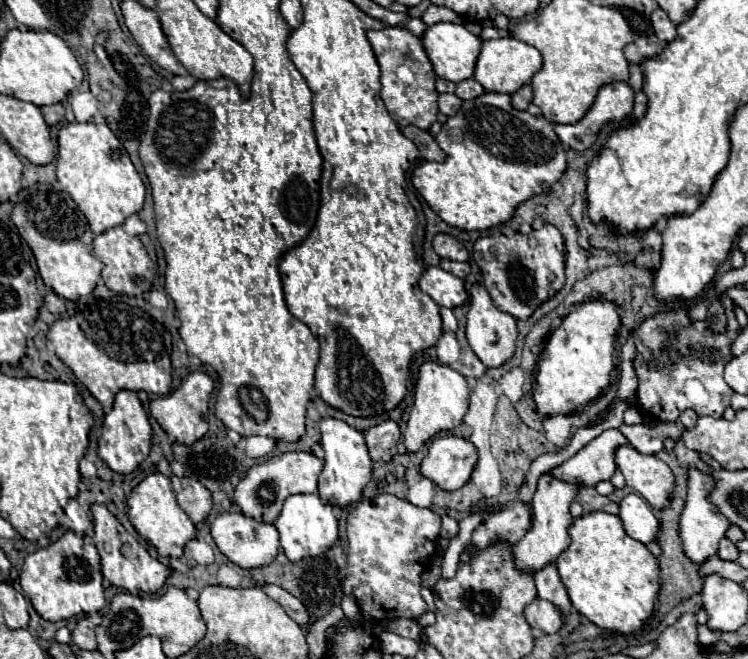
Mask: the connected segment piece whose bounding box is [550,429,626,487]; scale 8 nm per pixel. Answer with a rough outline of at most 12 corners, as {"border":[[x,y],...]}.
{"border":[[608,429],[574,457],[550,469],[550,475],[578,479],[582,487],[610,481],[614,451],[626,443]]}

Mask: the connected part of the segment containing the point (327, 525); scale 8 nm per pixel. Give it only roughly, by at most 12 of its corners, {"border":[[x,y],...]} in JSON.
{"border":[[290,495],[276,519],[290,561],[338,539],[336,505]]}

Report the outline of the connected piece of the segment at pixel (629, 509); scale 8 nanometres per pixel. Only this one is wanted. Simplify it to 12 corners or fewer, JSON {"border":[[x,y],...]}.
{"border":[[630,493],[620,501],[624,531],[650,543],[658,521],[646,499]]}

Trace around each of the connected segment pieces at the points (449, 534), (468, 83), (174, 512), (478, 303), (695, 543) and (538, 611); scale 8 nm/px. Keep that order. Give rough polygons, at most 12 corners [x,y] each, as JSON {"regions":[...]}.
{"regions":[[[448,515],[442,517],[442,537],[452,539],[458,523]],[[474,79],[460,81],[456,95],[460,99],[476,99],[484,93]],[[160,471],[128,497],[140,537],[180,557],[196,527]],[[472,285],[468,343],[486,367],[514,353],[516,319]],[[690,469],[680,515],[686,557],[704,563],[730,521],[706,499],[712,477]],[[544,599],[524,609],[532,629],[556,633],[564,623],[558,609]]]}

